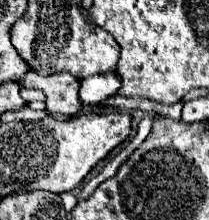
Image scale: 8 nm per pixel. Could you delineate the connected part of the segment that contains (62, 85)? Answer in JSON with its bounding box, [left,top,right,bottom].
[18,70,82,116]

